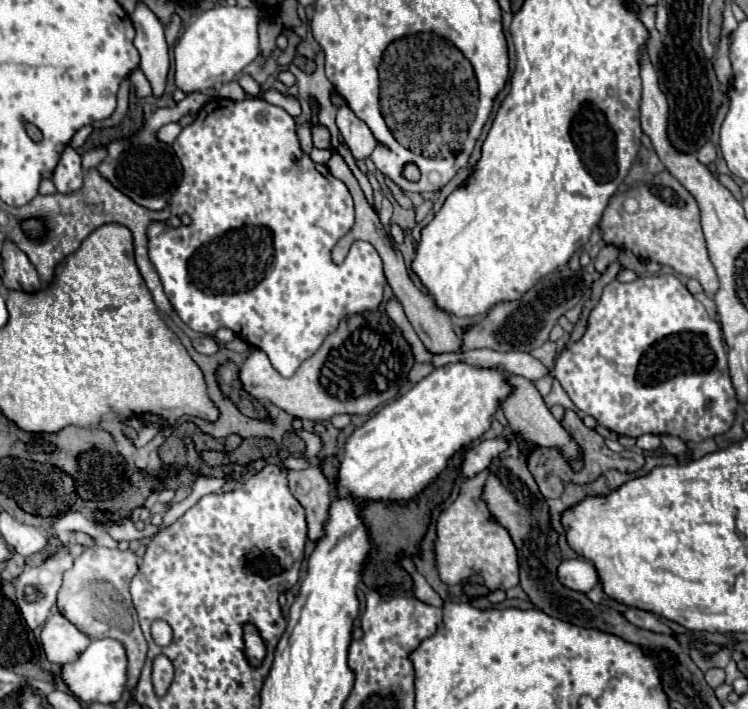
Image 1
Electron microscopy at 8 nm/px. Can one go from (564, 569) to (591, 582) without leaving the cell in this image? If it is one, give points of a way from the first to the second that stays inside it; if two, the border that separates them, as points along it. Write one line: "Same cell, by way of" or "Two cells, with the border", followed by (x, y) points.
Same cell, by way of (579, 570)

